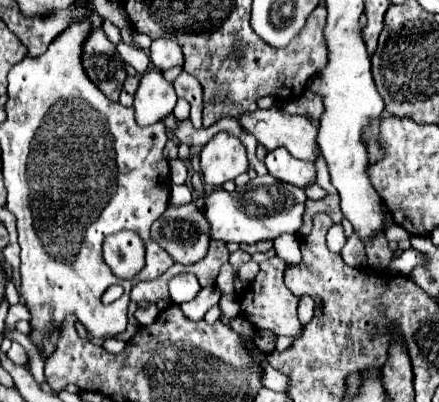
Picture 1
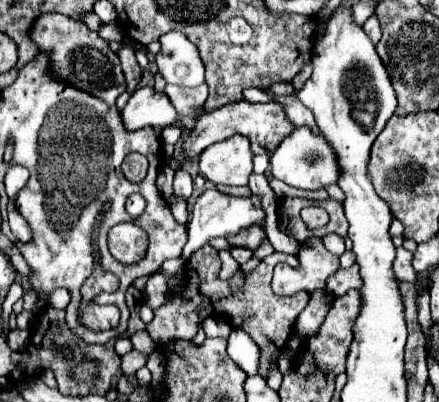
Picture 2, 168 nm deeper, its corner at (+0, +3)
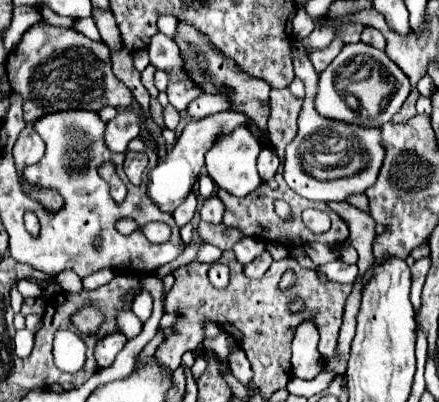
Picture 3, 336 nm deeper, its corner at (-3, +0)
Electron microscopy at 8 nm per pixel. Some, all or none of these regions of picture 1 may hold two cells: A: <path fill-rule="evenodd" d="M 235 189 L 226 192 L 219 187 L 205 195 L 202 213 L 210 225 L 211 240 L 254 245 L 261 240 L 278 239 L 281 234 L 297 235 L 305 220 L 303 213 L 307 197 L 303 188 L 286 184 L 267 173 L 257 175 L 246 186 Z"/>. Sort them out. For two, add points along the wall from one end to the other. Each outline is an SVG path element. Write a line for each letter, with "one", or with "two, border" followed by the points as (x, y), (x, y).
A: one

